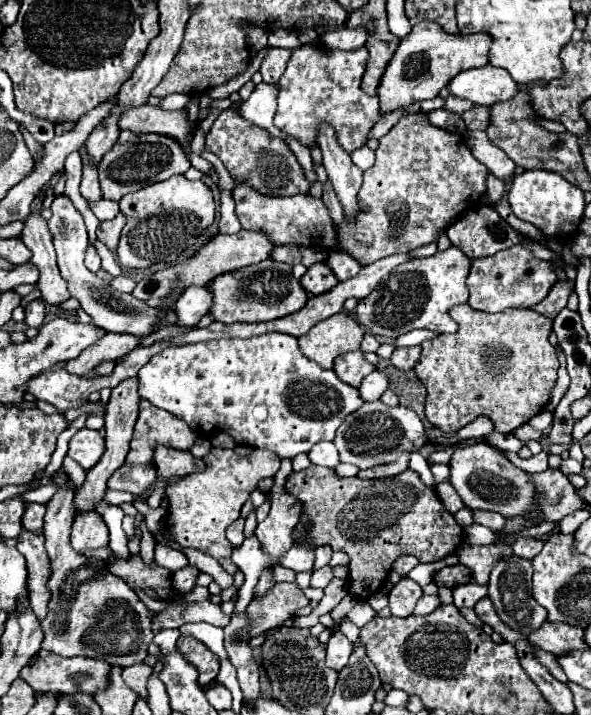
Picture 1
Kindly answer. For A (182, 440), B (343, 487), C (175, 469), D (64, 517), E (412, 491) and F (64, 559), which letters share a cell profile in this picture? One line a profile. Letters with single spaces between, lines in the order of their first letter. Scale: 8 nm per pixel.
A
B E
C
D F

